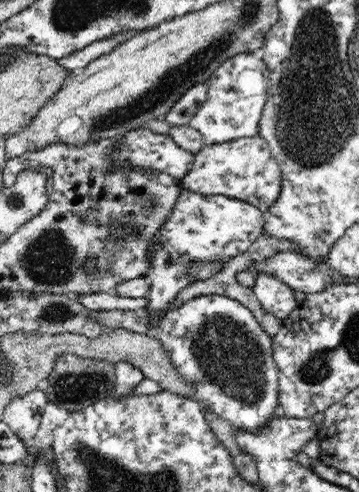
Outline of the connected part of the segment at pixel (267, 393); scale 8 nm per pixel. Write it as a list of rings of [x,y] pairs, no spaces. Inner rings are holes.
[[[198,296],[167,312],[167,316],[148,332],[148,336],[158,341],[163,353],[169,357],[170,366],[174,367],[181,378],[194,386],[194,398],[205,413],[214,413],[234,428],[250,432],[251,435],[259,434],[276,419],[275,408],[280,406],[280,372],[275,364],[272,339],[255,319],[251,310],[240,301],[228,296]]]

